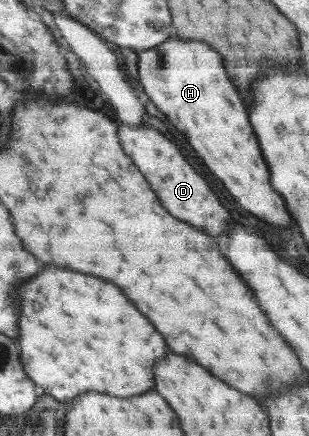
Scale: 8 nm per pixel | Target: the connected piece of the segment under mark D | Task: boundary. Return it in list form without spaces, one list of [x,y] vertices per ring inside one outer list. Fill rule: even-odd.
[[[120,125],[122,129],[122,145],[126,145],[126,153],[138,161],[138,169],[146,173],[146,181],[158,189],[158,197],[162,197],[162,205],[174,213],[174,217],[182,217],[182,221],[190,221],[190,225],[198,225],[198,229],[206,229],[206,233],[218,237],[226,221],[230,219],[228,211],[220,205],[220,199],[210,191],[206,181],[190,167],[190,163],[182,157],[170,139],[166,139],[158,129],[140,125],[140,127],[128,127]]]

